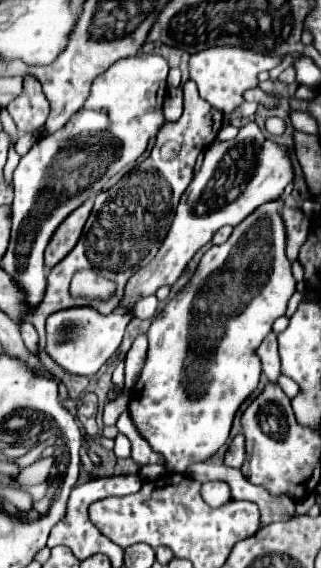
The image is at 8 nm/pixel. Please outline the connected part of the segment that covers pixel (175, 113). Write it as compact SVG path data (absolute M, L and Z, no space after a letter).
M169 88L163 104L166 120L174 122L182 116L182 88Z

